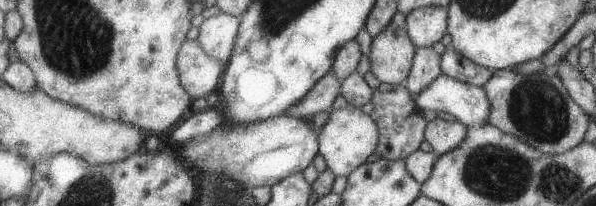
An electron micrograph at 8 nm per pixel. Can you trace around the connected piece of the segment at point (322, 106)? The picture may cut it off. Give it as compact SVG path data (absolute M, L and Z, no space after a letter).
M332 71L297 107L291 108L290 116L313 120L321 112L333 111L333 104L342 96L343 80Z

